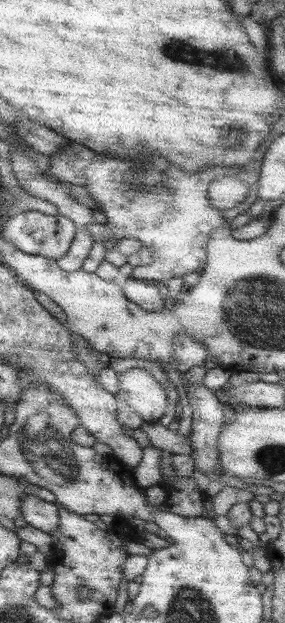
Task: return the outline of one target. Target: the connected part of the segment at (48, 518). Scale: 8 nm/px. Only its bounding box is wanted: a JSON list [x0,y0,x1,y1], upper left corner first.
[20,495,60,535]

